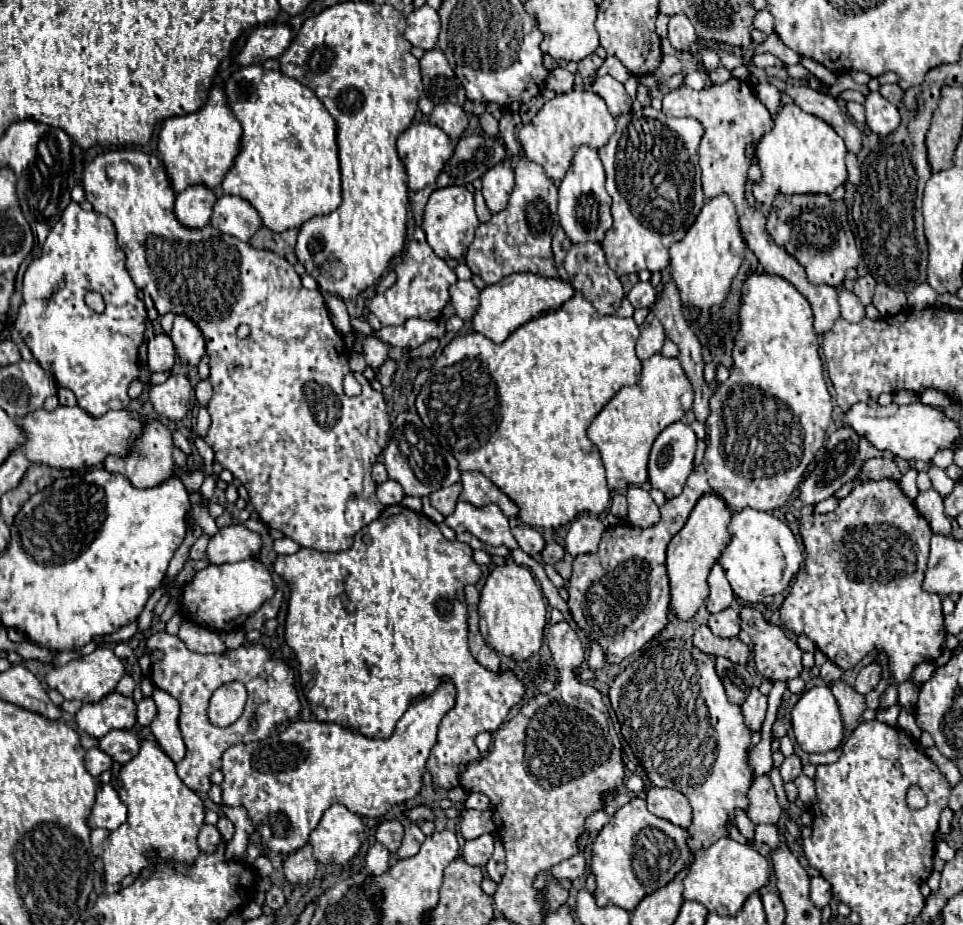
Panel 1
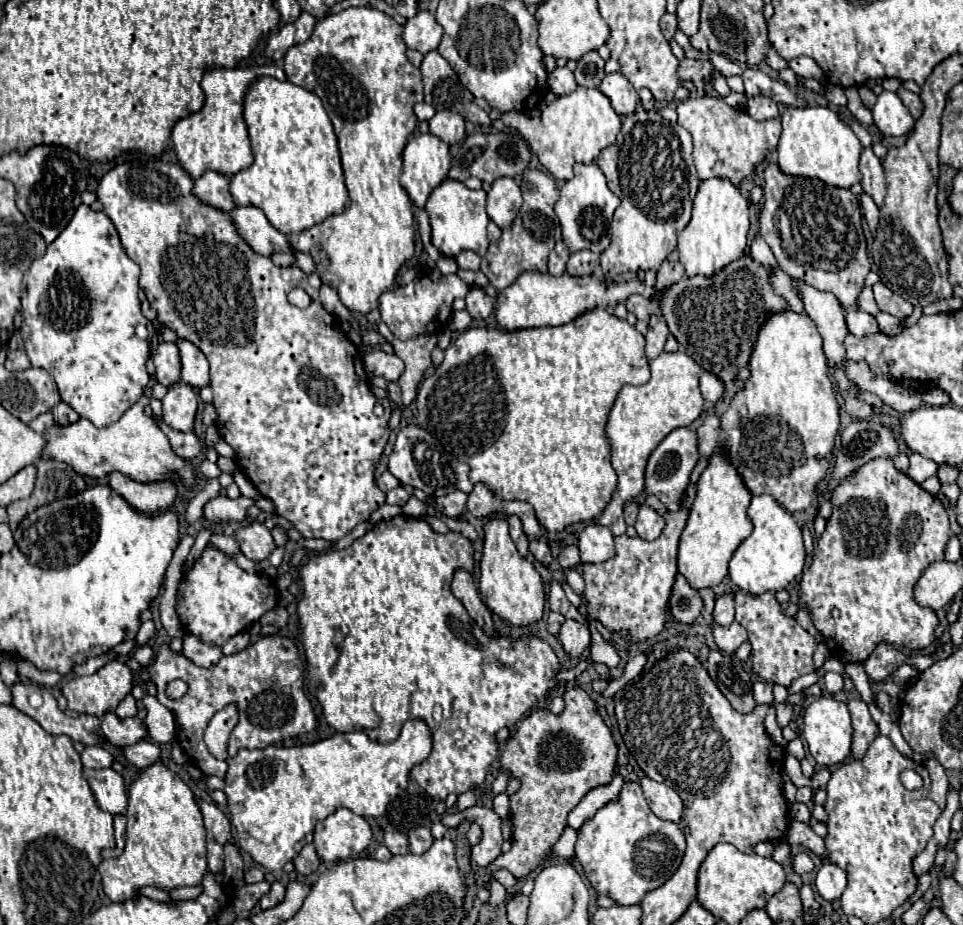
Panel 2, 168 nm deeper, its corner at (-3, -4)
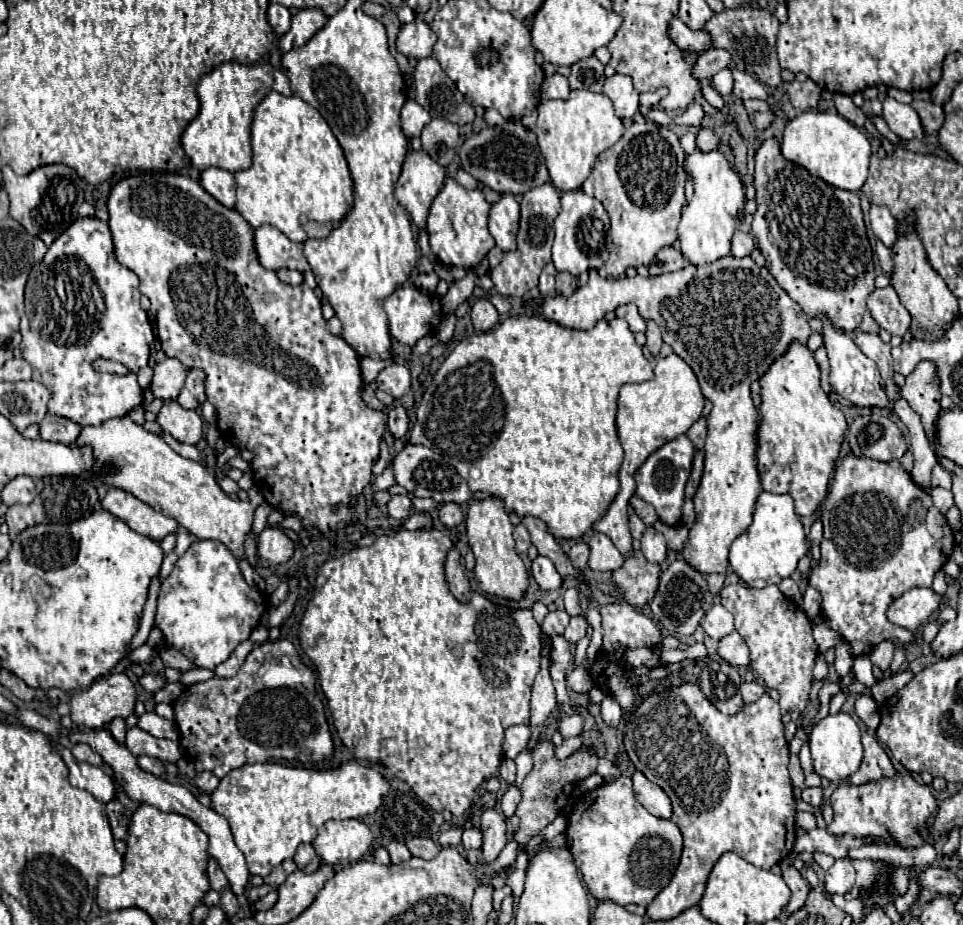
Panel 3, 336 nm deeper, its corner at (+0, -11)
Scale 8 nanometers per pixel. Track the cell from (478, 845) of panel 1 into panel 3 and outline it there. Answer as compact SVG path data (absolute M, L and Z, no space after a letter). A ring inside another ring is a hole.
M488 809L486 813L482 813L480 819L480 831L482 831L482 861L484 863L492 863L496 861L496 857L500 855L500 851L506 845L506 823L504 823L504 815Z

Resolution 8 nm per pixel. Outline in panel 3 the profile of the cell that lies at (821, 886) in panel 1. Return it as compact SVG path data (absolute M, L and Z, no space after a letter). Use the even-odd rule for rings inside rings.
M848 857L836 859L836 863L824 875L824 889L830 895L834 893L846 895L854 885L854 877L856 873L854 873L854 867L850 865L850 859Z

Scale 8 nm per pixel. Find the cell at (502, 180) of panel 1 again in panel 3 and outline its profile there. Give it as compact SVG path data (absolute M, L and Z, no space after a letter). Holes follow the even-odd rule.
M510 193L500 195L500 199L490 207L488 229L490 229L490 235L494 237L496 245L502 251L516 249L518 219L520 219L520 205L518 205L516 197Z

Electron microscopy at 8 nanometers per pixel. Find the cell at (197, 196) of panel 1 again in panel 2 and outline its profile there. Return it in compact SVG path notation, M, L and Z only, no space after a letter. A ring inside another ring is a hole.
M207 170L199 180L195 180L195 196L203 202L221 208L223 212L231 212L235 208L235 202L229 192L229 178L221 172Z

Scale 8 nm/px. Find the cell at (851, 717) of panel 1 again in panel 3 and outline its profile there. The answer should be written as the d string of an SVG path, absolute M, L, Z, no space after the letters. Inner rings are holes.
M864 731L862 745L864 745L864 759L862 759L858 771L850 775L850 783L860 785L860 783L868 783L868 779L880 779L884 775L892 775L894 767L890 763L890 757L882 749L880 741L874 735Z

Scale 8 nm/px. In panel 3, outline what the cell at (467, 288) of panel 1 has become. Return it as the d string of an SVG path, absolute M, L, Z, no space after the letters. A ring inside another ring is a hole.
M476 299L472 303L470 315L476 331L490 331L498 321L498 311L488 299Z

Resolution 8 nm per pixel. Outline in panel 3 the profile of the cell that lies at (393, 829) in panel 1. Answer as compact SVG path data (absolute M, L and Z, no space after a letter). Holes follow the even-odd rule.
M390 841L386 849L390 853L392 863L404 863L404 861L408 861L412 857L410 851L408 851L408 847L404 843L400 843L400 841Z

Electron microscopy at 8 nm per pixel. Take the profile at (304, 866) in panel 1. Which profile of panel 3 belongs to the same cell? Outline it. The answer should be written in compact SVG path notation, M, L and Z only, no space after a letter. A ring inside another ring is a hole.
M308 843L298 847L298 851L296 851L296 855L294 855L294 861L296 861L298 869L304 871L304 873L314 873L314 871L320 867L320 857L316 855L314 847L308 845Z

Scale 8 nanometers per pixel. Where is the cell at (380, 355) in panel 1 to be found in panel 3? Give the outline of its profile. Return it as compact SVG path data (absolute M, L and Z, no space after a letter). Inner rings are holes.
M392 363L378 373L376 385L394 399L400 399L410 389L410 373L402 363Z

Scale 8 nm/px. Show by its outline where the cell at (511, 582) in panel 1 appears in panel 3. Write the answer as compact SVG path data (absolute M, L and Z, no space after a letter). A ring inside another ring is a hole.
M490 497L486 501L476 501L470 505L466 515L466 535L470 549L476 557L474 567L474 579L478 583L480 593L502 597L508 601L520 601L528 591L528 571L522 563L522 559L514 551L514 539L512 539L512 523L504 511L504 503L496 497Z

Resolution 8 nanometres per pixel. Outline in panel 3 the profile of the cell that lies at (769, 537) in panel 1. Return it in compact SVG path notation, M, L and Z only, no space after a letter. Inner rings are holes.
M762 491L756 499L752 525L732 543L730 547L730 567L732 571L754 589L764 589L768 585L780 585L782 579L796 571L798 559L810 549L806 541L802 523L794 513L794 501L790 495L772 495Z

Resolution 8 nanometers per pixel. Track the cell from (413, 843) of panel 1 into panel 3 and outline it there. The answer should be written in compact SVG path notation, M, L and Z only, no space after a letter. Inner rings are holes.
M414 837L408 841L408 849L414 857L420 857L420 859L432 859L440 849L438 845L432 841L432 839L426 839L426 837Z

